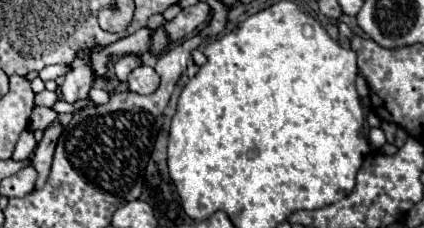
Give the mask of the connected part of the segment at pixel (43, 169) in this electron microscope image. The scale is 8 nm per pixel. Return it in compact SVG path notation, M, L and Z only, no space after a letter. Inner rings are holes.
M50 125L44 131L44 139L38 143L38 147L34 149L34 157L32 157L32 165L38 171L38 181L36 181L36 189L40 189L48 175L50 175L50 167L52 167L52 157L54 157L54 149L56 149L56 141L62 135L62 125Z

